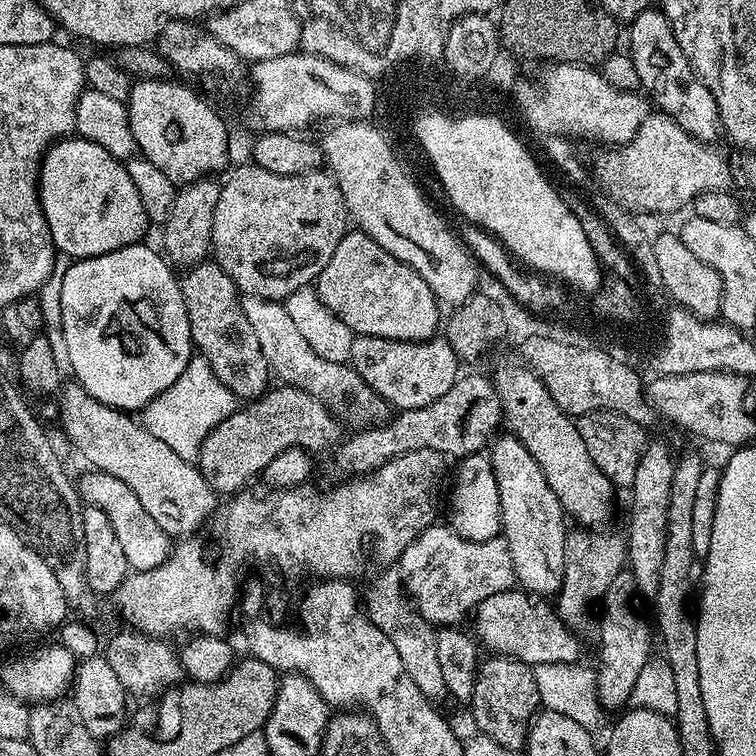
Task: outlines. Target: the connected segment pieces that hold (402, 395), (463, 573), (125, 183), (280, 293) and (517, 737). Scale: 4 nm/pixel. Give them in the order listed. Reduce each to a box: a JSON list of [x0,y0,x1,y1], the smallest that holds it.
[[350,335,462,410],[398,526,516,626],[39,140,150,260],[211,162,350,301],[470,654,542,749]]

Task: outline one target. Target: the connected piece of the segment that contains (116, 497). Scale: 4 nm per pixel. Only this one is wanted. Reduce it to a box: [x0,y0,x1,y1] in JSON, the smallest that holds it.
[78,470,170,572]

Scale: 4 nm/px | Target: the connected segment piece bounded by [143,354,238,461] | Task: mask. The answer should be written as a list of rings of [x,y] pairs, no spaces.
[[[199,354],[193,355],[192,361],[178,374],[178,382],[170,386],[162,394],[155,396],[143,408],[148,414],[148,422],[143,425],[154,438],[162,438],[174,454],[183,460],[195,461],[200,455],[202,442],[216,429],[222,421],[230,418],[238,410],[238,398],[210,370],[210,362]]]

